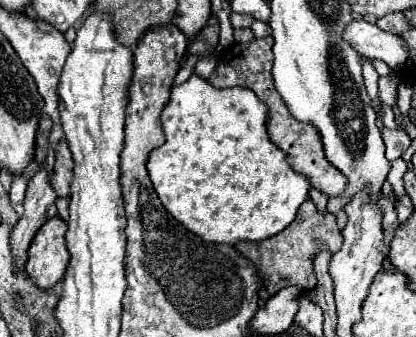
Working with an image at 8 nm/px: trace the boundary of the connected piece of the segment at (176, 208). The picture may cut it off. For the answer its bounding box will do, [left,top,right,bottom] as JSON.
[147,75,309,245]

